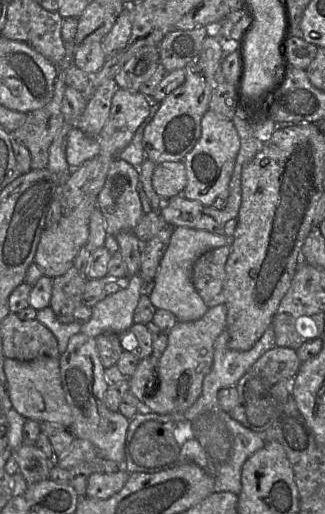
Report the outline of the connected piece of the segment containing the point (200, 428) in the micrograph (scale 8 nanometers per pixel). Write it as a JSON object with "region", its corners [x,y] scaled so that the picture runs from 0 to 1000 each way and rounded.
{"region":[[[837,630],[769,681],[714,681],[702,675],[702,661],[695,640],[665,658],[649,722],[628,733],[618,768],[591,790],[523,805],[474,804],[437,790],[431,802],[400,815],[375,912],[397,920],[480,920],[563,903],[597,903],[655,930],[658,957],[735,963],[745,909],[775,883],[812,870],[818,858],[806,846],[751,831],[689,802],[671,786],[671,765],[689,755],[726,753],[772,712],[849,669]]]}

